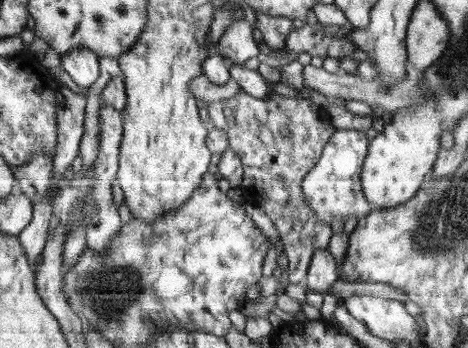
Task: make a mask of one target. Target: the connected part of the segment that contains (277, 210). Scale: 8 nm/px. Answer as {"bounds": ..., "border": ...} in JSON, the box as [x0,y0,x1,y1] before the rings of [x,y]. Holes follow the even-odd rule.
{"bounds":[209,92,337,284],"border":[[[239,92],[231,100],[209,104],[209,114],[209,126],[229,132],[231,150],[235,150],[245,166],[245,184],[241,188],[261,198],[261,208],[279,232],[279,242],[289,258],[289,280],[295,284],[307,282],[317,250],[329,248],[333,236],[333,228],[319,218],[305,194],[305,178],[313,174],[329,140],[337,132],[331,114],[301,96],[273,94],[267,102],[247,92]],[[283,126],[289,130],[287,136],[281,134]]]}

